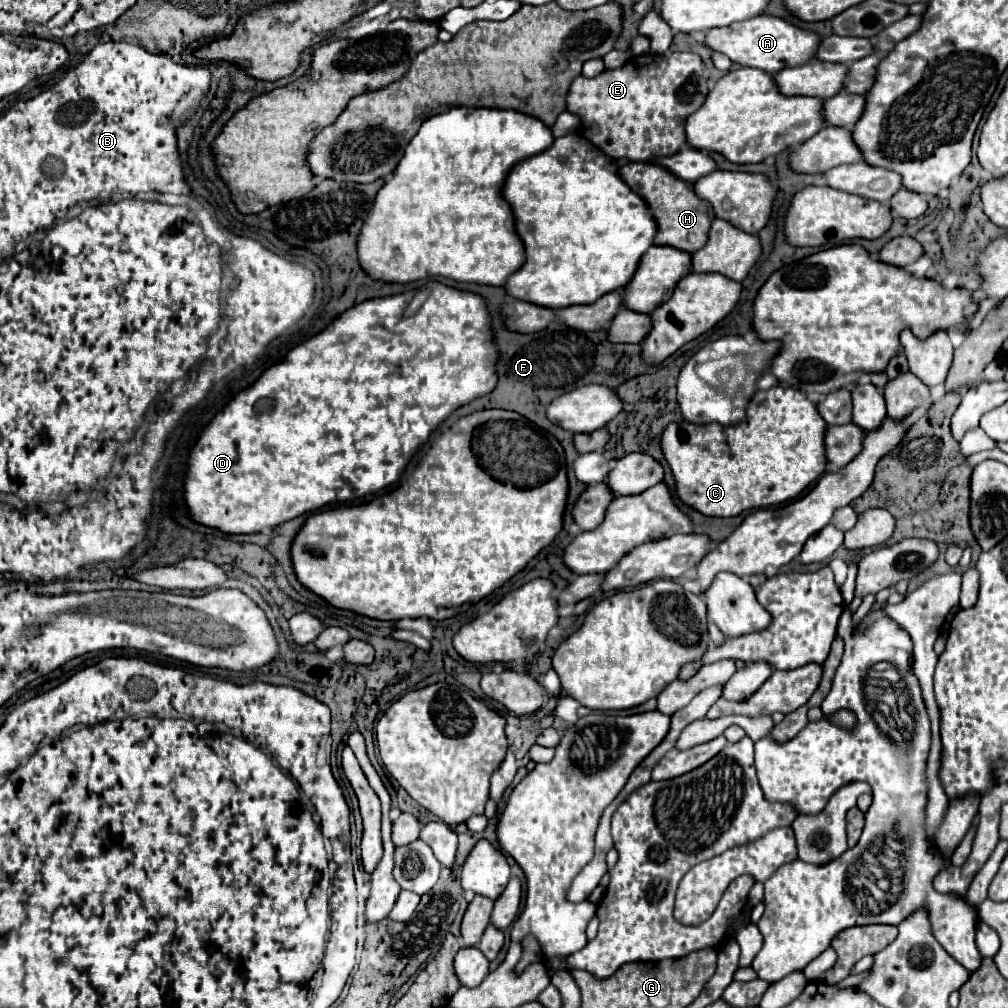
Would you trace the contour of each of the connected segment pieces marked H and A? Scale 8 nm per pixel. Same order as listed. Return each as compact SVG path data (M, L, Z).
M628 162L618 170L618 174L648 204L658 226L658 234L654 238L656 246L672 246L692 254L706 242L706 234L710 230L710 222L714 220L714 212L708 202L694 196L694 190L688 182L678 180L668 170L650 162Z
M760 14L746 22L734 22L724 28L708 30L704 44L714 52L726 54L732 62L740 66L752 66L752 68L760 68L770 74L776 74L788 66L800 66L812 60L818 48L818 36L814 32L792 26L782 18Z

